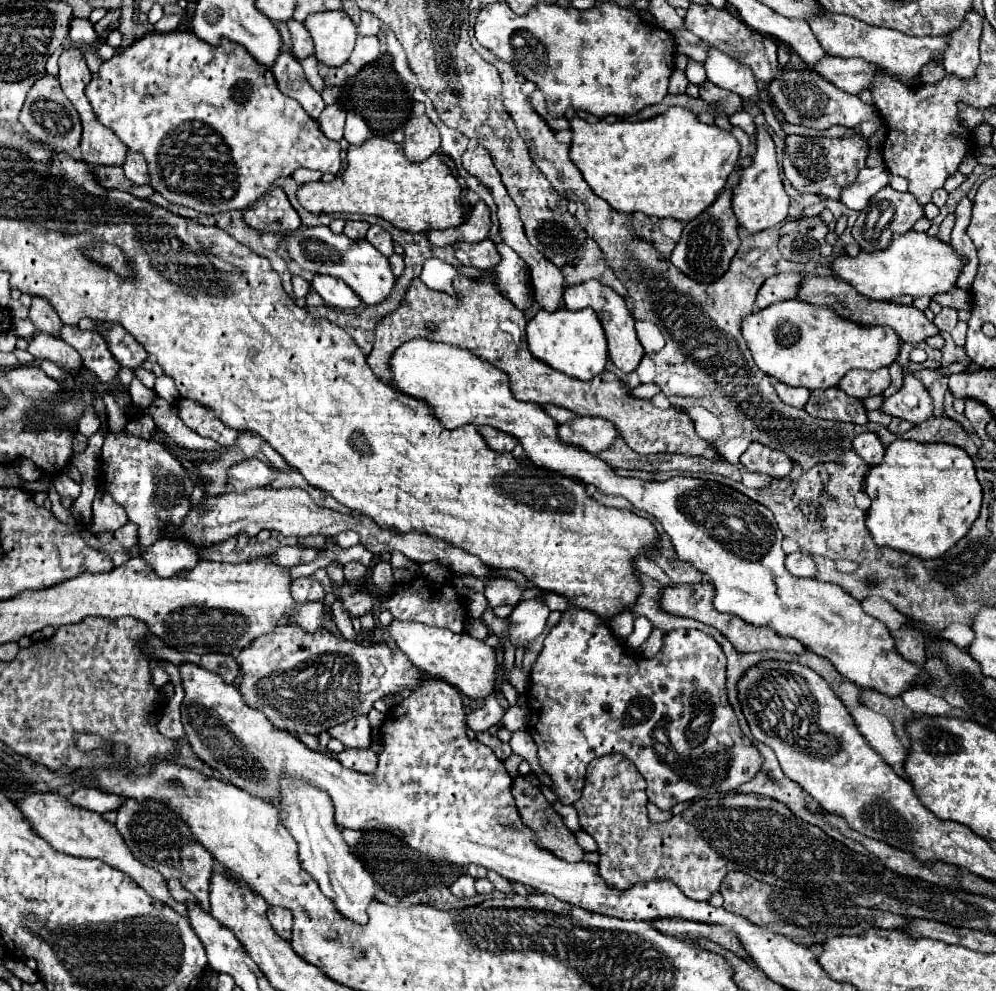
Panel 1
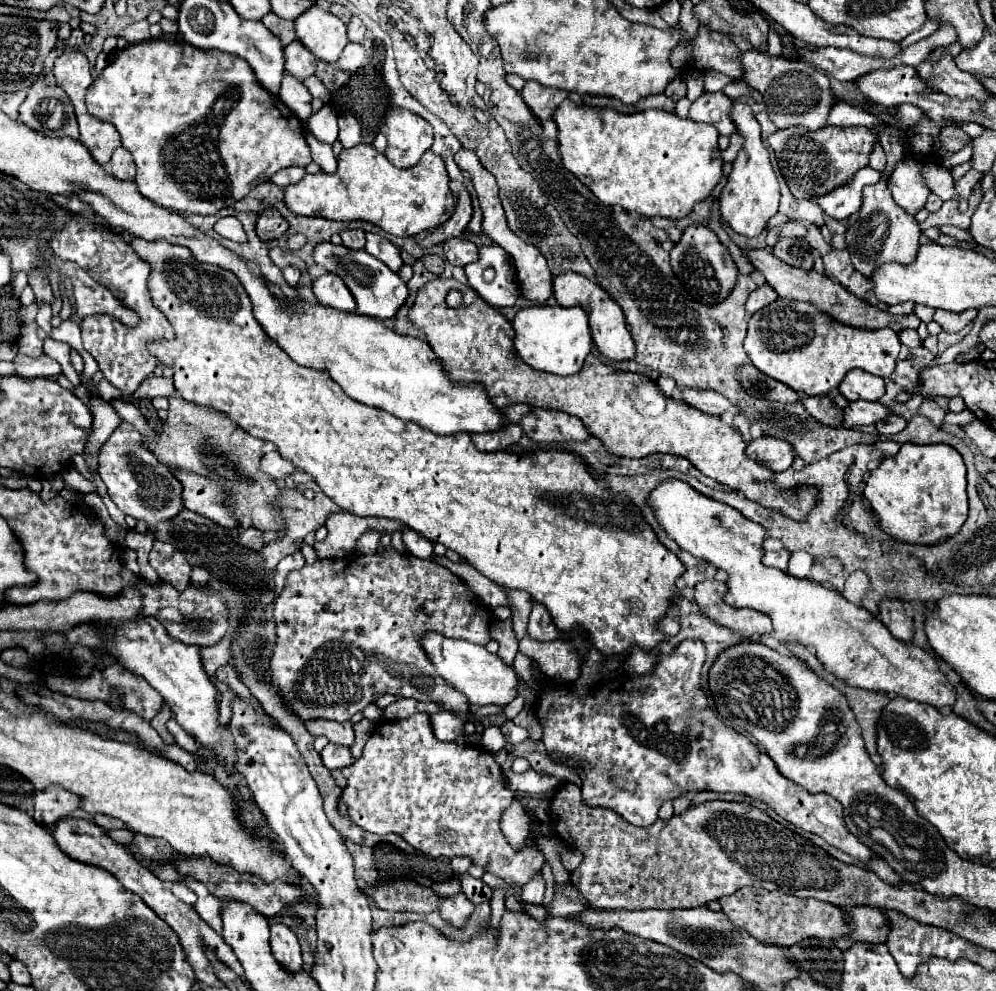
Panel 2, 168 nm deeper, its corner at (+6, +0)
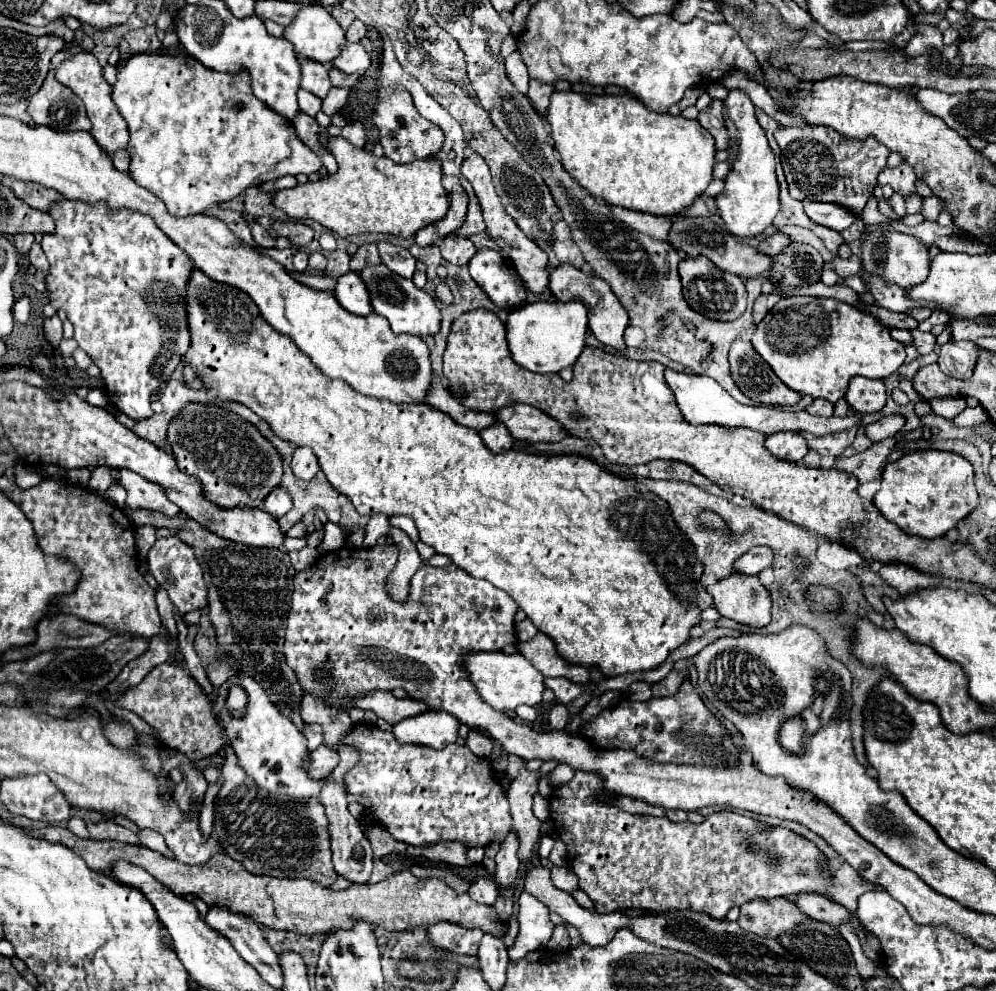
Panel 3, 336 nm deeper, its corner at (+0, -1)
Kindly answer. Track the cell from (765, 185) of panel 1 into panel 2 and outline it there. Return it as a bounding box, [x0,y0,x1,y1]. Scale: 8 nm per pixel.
[719,101,779,237]

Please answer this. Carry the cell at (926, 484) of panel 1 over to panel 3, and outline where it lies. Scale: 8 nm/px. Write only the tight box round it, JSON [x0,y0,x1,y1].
[873,450,979,538]

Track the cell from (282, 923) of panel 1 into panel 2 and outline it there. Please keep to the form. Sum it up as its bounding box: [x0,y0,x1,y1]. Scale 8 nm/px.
[271,921,303,973]

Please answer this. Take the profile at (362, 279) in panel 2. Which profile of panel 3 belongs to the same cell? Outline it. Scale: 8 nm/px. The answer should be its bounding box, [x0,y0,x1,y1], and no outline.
[357,264,441,336]

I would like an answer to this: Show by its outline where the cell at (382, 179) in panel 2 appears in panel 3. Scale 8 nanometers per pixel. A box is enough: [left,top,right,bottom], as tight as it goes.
[273,132,449,238]

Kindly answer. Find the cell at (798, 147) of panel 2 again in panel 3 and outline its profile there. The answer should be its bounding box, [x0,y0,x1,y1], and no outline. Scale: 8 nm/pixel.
[775,126,889,214]

